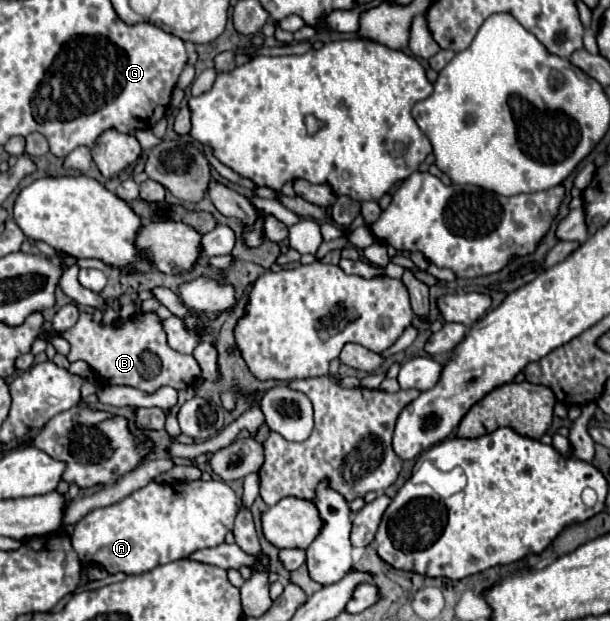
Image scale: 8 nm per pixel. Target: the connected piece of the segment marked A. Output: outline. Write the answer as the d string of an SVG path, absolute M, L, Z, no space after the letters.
M220 479L190 483L148 483L116 505L94 509L72 533L72 547L84 565L100 565L108 573L146 573L158 565L184 559L196 549L224 543L238 513L236 493Z

